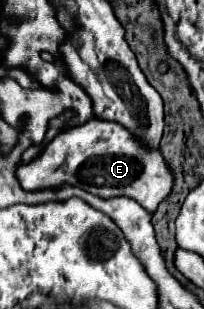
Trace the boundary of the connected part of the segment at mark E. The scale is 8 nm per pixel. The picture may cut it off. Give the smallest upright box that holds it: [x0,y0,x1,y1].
[18,118,174,212]

